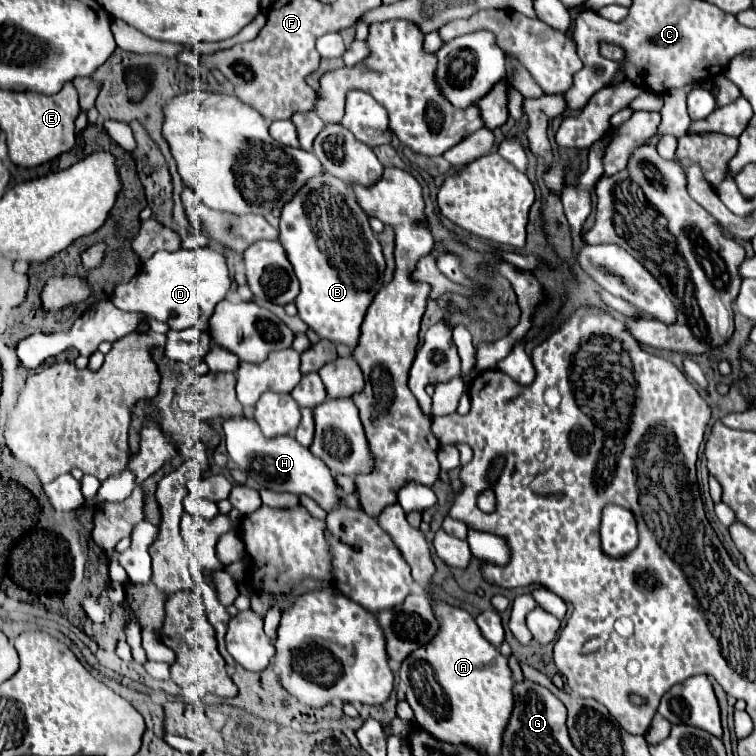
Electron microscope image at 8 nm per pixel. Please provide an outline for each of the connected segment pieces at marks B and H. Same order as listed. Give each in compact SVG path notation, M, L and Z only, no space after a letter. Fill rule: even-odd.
M324 172L322 176L310 178L296 196L284 204L282 216L280 216L280 244L286 248L288 260L294 266L294 274L300 282L300 294L296 298L298 316L320 336L326 340L332 340L336 345L337 353L348 354L346 348L354 350L360 338L360 326L364 322L366 310L372 304L376 292L384 284L384 270L386 260L382 256L380 242L376 240L368 216L356 202L356 196L350 192L348 184L340 178L330 176Z
M230 416L222 422L224 438L228 456L236 462L238 468L244 468L252 480L262 484L262 488L274 490L274 492L292 492L292 494L306 494L314 498L324 510L332 510L340 504L336 496L336 482L334 472L322 464L312 452L304 446L300 446L292 436L276 436L266 438L254 418L246 416Z

